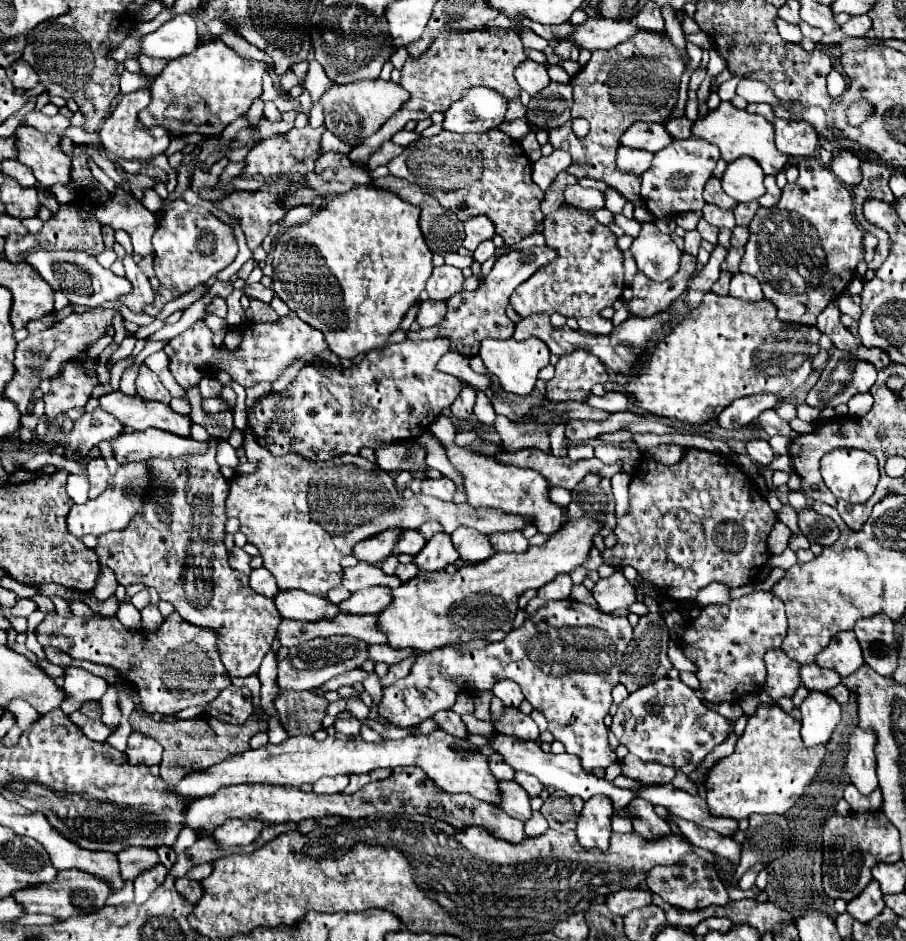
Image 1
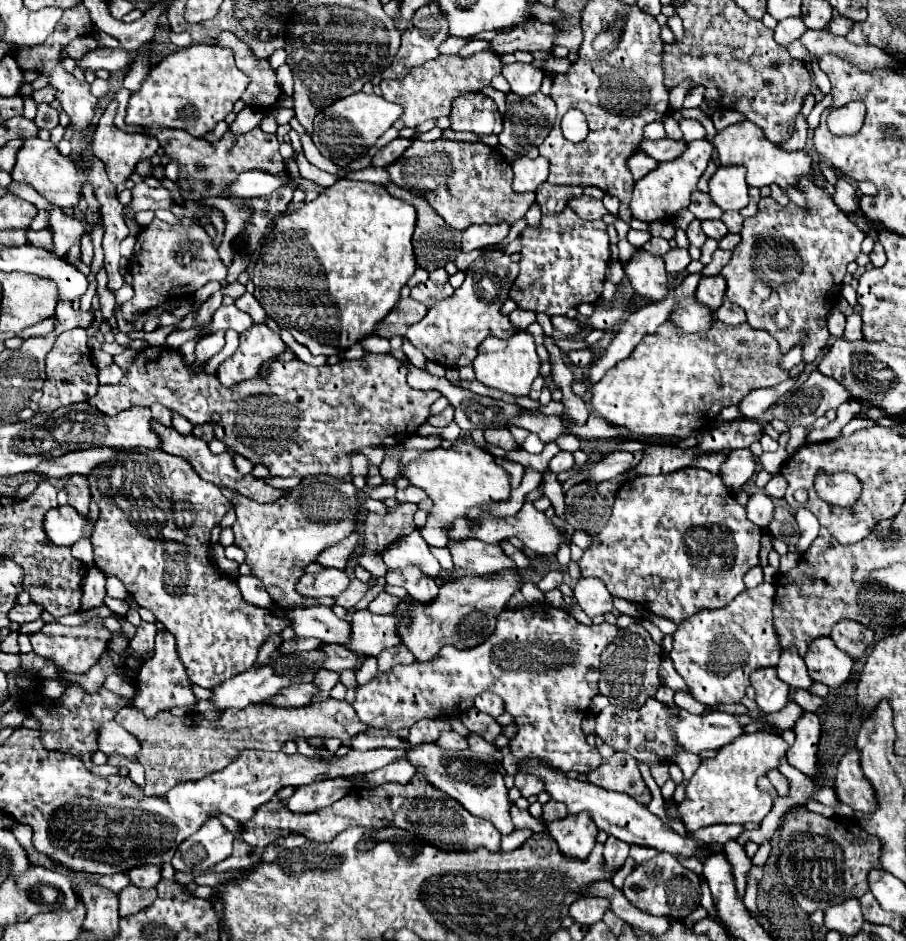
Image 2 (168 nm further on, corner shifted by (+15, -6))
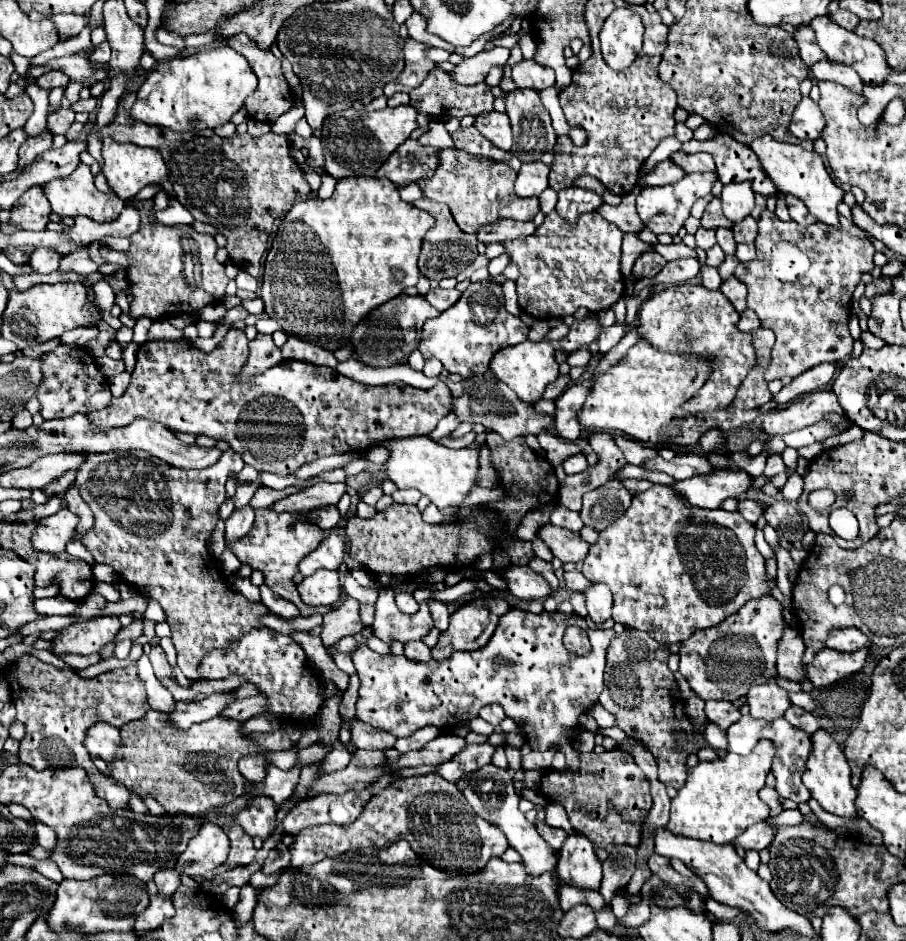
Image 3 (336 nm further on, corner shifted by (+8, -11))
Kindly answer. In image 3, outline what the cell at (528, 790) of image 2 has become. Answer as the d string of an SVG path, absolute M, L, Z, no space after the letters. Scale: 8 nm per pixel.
M615 748L603 754L581 754L583 764L579 764L579 772L571 772L571 768L547 770L541 776L539 792L553 802L559 802L573 824L573 828L585 834L595 846L607 848L609 844L629 844L639 846L641 832L639 828L627 828L627 824L639 826L651 810L651 786L635 760Z

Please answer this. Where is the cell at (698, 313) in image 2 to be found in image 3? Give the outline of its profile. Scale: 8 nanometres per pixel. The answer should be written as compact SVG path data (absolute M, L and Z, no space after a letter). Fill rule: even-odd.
M681 284L655 292L643 302L639 310L639 338L651 342L659 350L685 352L687 356L699 356L711 364L711 372L699 394L695 394L683 410L689 416L707 416L717 408L727 408L735 400L737 388L749 370L755 366L755 348L751 334L739 332L739 312L723 296L721 290L707 290L699 284ZM655 320L667 322L667 328Z

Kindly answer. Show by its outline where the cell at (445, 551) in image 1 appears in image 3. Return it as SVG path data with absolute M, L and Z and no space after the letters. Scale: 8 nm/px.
M431 600L429 608L431 608L431 616L433 616L433 622L435 622L435 628L441 630L441 632L447 630L447 626L449 626L449 608L447 608L447 604L443 604L439 600Z

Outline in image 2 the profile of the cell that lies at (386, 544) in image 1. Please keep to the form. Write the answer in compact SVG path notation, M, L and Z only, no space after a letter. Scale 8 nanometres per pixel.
M352 533L350 537L346 537L342 543L326 549L320 553L320 557L316 559L320 565L324 567L334 567L334 569L346 569L352 553L356 551L356 547L360 545L360 533Z

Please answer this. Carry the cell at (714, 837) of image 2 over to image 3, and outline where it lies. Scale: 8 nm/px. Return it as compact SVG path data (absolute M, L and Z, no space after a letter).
M759 822L751 828L747 828L737 840L735 844L741 844L745 850L747 848L753 848L753 850L763 850L771 844L773 840L773 826L771 824L765 824L765 822Z

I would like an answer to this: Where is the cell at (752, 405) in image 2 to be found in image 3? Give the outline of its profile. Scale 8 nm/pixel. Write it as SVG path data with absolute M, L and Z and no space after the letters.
M835 362L817 364L815 368L811 368L811 370L803 372L801 376L793 378L791 384L783 386L781 392L773 396L773 400L775 400L777 404L789 404L789 402L793 402L797 396L801 396L801 394L815 392L815 390L819 390L819 388L823 388L823 386L827 386L827 384L831 382L835 370L837 370L837 364L835 364Z

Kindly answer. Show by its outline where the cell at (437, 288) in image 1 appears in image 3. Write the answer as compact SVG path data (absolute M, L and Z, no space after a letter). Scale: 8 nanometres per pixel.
M435 288L435 290L429 290L429 294L425 294L425 298L427 298L439 312L451 308L451 306L459 300L459 296L461 296L461 292L455 290L455 288L453 288L453 290Z

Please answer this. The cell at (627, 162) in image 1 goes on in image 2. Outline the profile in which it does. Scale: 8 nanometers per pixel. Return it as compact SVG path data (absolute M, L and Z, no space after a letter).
M636 151L634 155L628 157L628 167L632 171L632 177L638 181L638 179L642 179L644 175L648 175L656 167L656 161L650 159L648 155L644 155L642 151Z

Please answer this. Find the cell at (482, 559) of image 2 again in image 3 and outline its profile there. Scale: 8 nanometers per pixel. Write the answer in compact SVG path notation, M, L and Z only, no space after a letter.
M509 566L505 570L505 582L509 592L519 600L545 600L555 594L551 584L529 566Z

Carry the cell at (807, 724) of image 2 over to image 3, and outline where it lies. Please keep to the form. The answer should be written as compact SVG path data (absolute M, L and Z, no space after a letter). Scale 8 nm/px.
M819 730L813 734L813 750L807 762L807 770L803 774L803 784L811 790L813 798L831 814L841 818L857 818L855 808L855 796L857 790L851 786L851 768L847 764L847 758L841 752L841 746L825 732Z

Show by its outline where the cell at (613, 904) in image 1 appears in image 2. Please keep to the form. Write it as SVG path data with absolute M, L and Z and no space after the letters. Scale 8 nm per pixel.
M582 897L582 899L578 899L576 903L572 903L572 907L570 907L570 917L572 917L576 923L592 925L592 923L600 921L606 911L608 911L608 899Z

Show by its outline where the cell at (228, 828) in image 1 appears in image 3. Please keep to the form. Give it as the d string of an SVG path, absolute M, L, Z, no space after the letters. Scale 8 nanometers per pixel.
M205 822L199 828L199 834L191 838L185 852L177 860L177 870L191 878L203 876L215 868L219 868L229 852L227 834L211 822Z

